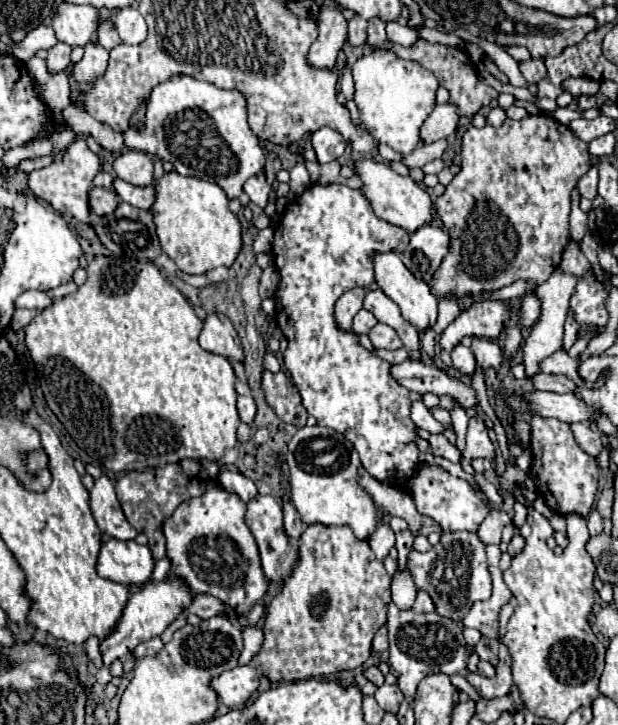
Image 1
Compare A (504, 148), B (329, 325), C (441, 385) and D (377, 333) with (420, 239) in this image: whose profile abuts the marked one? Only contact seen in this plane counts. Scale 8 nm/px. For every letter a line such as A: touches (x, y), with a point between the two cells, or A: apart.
A: touches (445, 254)
B: touches (406, 245)
C: apart
D: apart

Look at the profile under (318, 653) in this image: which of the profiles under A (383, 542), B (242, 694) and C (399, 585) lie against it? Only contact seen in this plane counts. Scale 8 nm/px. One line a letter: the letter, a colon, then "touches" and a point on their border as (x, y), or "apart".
A: touches (374, 553)
B: touches (256, 668)
C: touches (390, 589)

